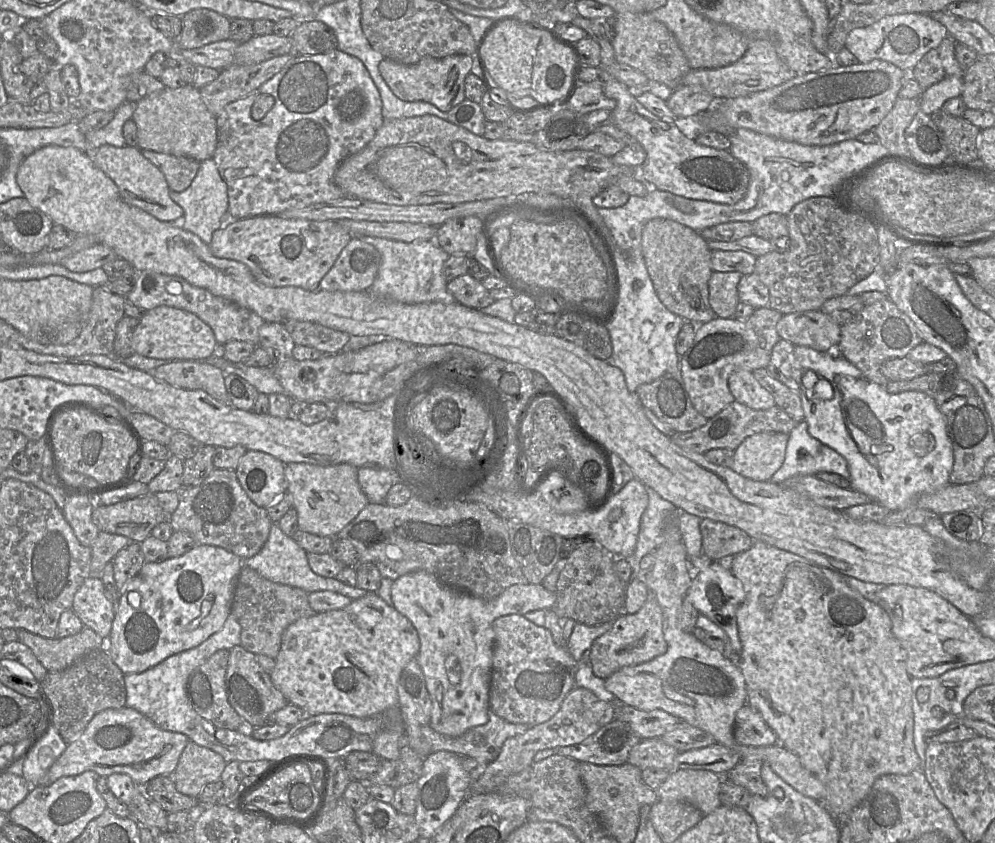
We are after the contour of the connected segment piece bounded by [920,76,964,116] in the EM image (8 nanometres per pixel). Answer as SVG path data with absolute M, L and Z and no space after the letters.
M951 76L930 86L920 96L920 111L930 116L942 110L947 100L961 96L963 85L964 77Z

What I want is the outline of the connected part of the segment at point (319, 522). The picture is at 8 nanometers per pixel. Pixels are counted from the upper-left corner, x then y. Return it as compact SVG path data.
M307 463L285 464L287 492L293 498L298 515L298 528L302 531L335 538L364 509L369 501L358 482L357 467L342 463L318 466Z

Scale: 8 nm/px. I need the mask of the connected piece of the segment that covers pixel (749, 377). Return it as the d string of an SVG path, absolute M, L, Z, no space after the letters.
M739 369L728 378L729 390L735 400L755 410L767 410L776 405L773 395L760 385L750 370Z

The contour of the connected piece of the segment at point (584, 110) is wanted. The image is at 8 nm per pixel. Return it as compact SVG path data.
M594 81L590 83L578 83L573 95L564 107L586 115L599 109L613 111L616 107L616 102L604 94L603 83Z

